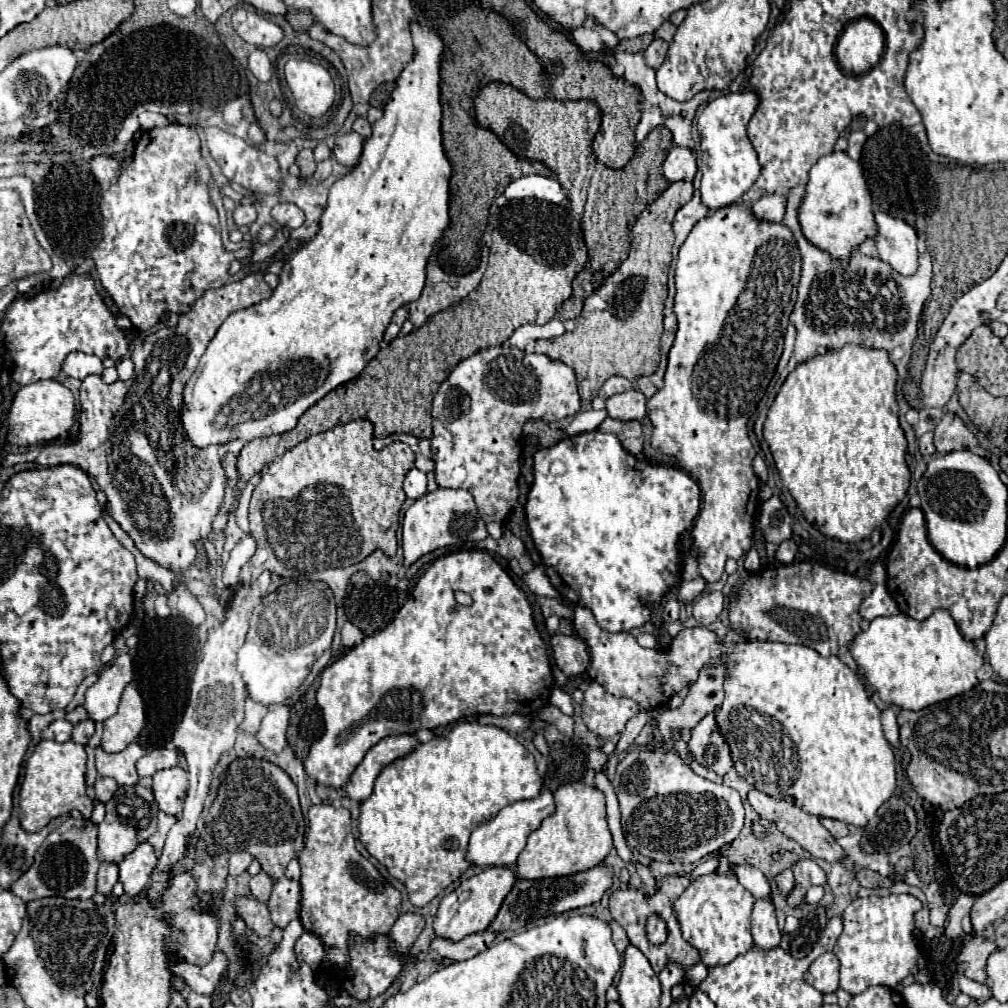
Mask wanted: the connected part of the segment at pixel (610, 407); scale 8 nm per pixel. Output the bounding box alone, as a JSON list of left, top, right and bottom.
[607,391,647,421]

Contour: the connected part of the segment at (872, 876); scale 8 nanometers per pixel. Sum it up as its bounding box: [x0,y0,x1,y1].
[855,869,893,887]

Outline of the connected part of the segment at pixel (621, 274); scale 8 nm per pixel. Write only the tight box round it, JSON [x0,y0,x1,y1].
[535,181,691,399]

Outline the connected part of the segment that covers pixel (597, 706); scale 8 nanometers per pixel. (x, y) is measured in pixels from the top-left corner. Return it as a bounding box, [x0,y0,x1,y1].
[581,683,639,739]

